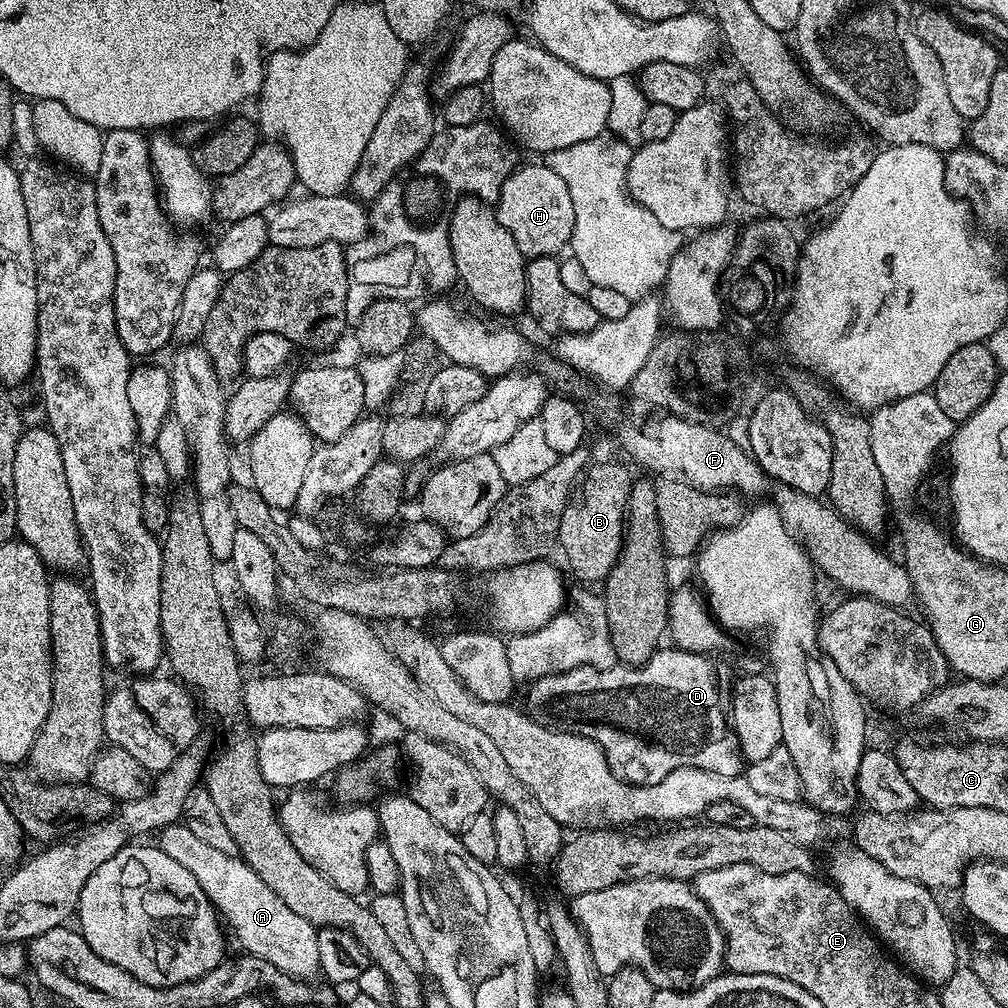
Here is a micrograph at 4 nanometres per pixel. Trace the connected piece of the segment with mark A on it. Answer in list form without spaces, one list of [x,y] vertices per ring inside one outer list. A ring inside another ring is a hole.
[[[183,822],[159,829],[159,836],[158,847],[198,878],[198,886],[202,886],[223,921],[236,931],[247,955],[262,958],[270,962],[270,966],[278,966],[278,970],[296,980],[312,982],[316,975],[321,975],[317,928],[306,922],[306,918],[294,914],[294,910],[290,910],[290,906],[286,906],[286,902],[282,902],[282,898],[278,898],[278,894],[274,894],[258,874],[254,874],[245,860],[239,855],[231,856],[224,852],[221,846],[210,846],[210,842],[197,838]]]

